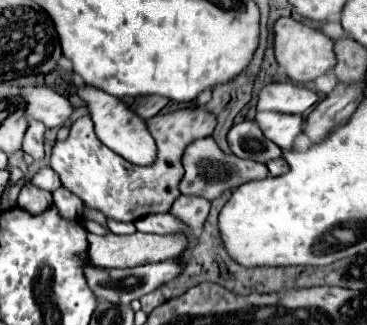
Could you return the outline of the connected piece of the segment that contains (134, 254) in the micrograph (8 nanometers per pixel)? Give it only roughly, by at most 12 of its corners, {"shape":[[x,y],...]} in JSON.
{"shape":[[90,234],[98,268],[134,268],[176,258],[182,234]]}

